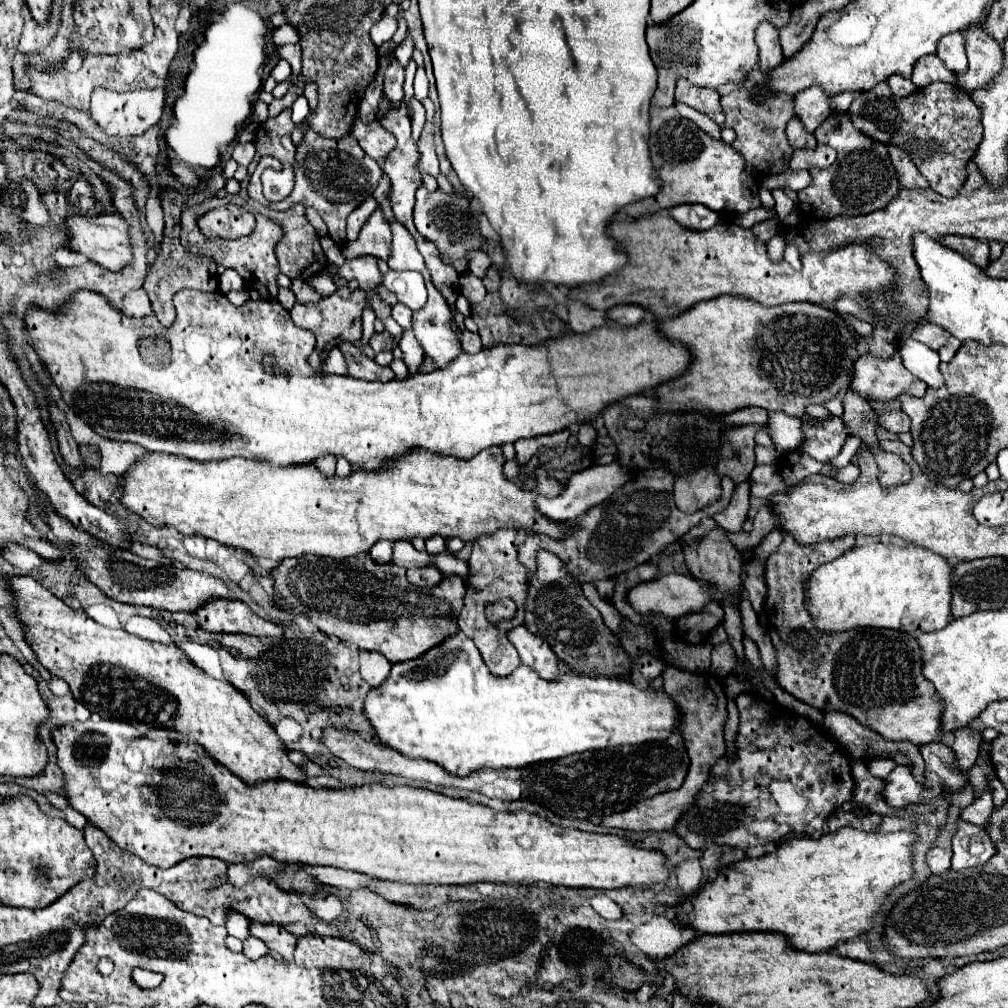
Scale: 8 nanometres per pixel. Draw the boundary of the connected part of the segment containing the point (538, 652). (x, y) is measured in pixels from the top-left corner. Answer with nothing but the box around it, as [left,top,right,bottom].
[508,626,560,680]

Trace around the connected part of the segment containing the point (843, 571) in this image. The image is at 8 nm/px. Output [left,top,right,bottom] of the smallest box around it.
[808,542,950,632]

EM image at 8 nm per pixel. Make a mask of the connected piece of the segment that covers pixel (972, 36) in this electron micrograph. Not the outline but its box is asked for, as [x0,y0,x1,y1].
[958,24,1002,90]

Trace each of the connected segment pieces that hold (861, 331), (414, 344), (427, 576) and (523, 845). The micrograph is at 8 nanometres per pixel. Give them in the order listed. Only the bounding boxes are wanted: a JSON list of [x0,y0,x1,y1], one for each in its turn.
[[843,314,872,337],[398,330,424,374],[408,566,442,588],[52,718,668,888]]

